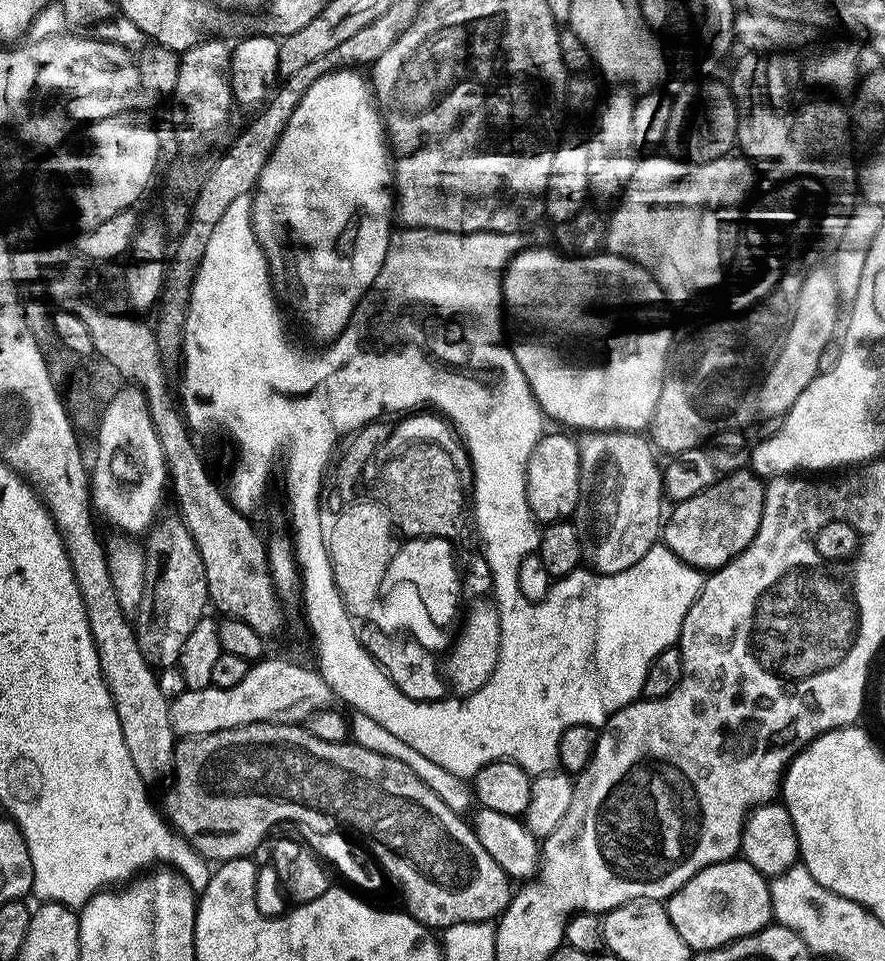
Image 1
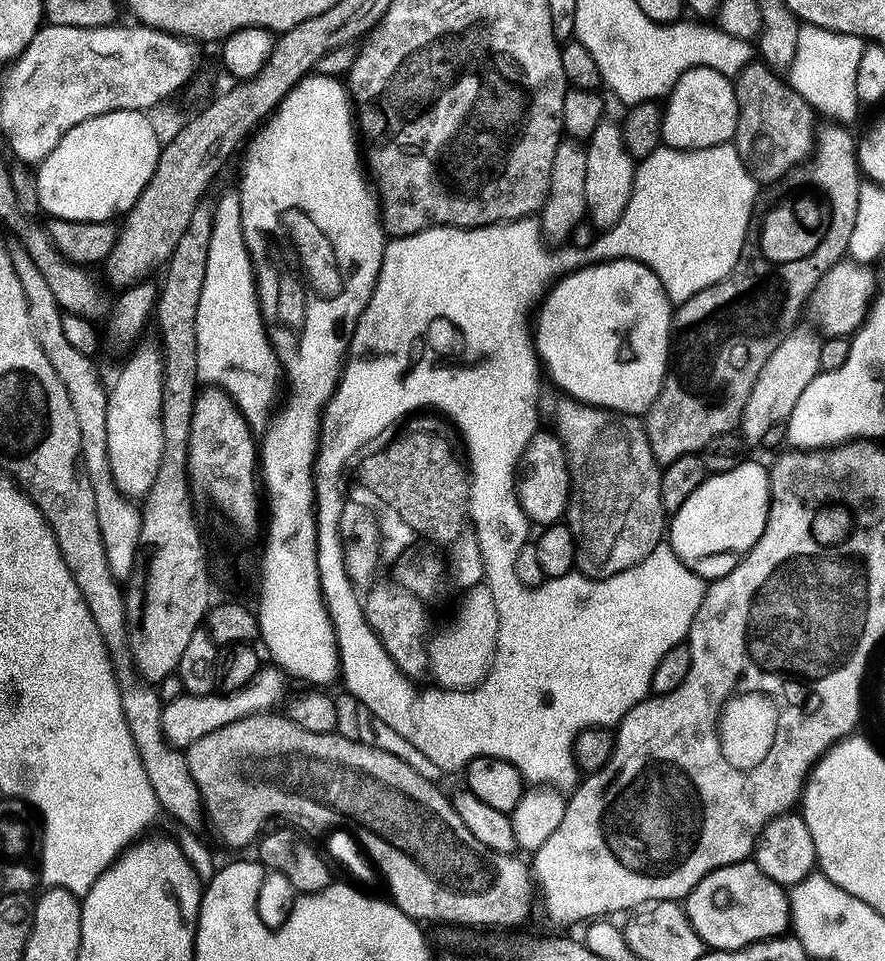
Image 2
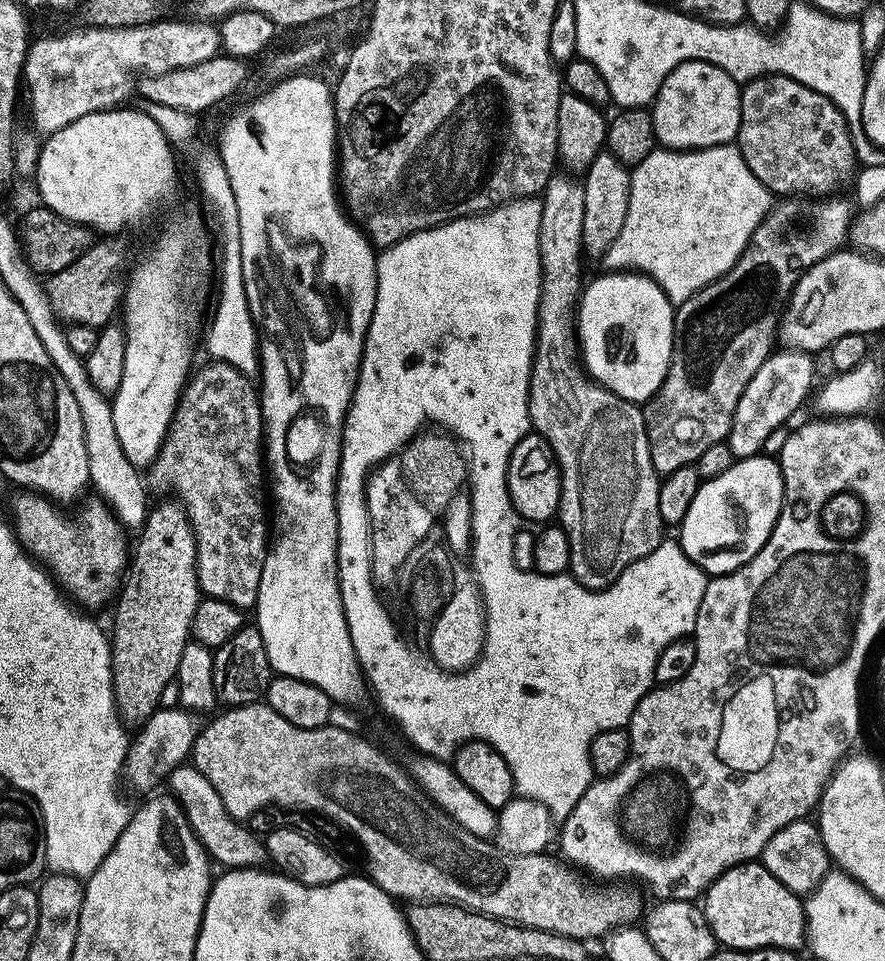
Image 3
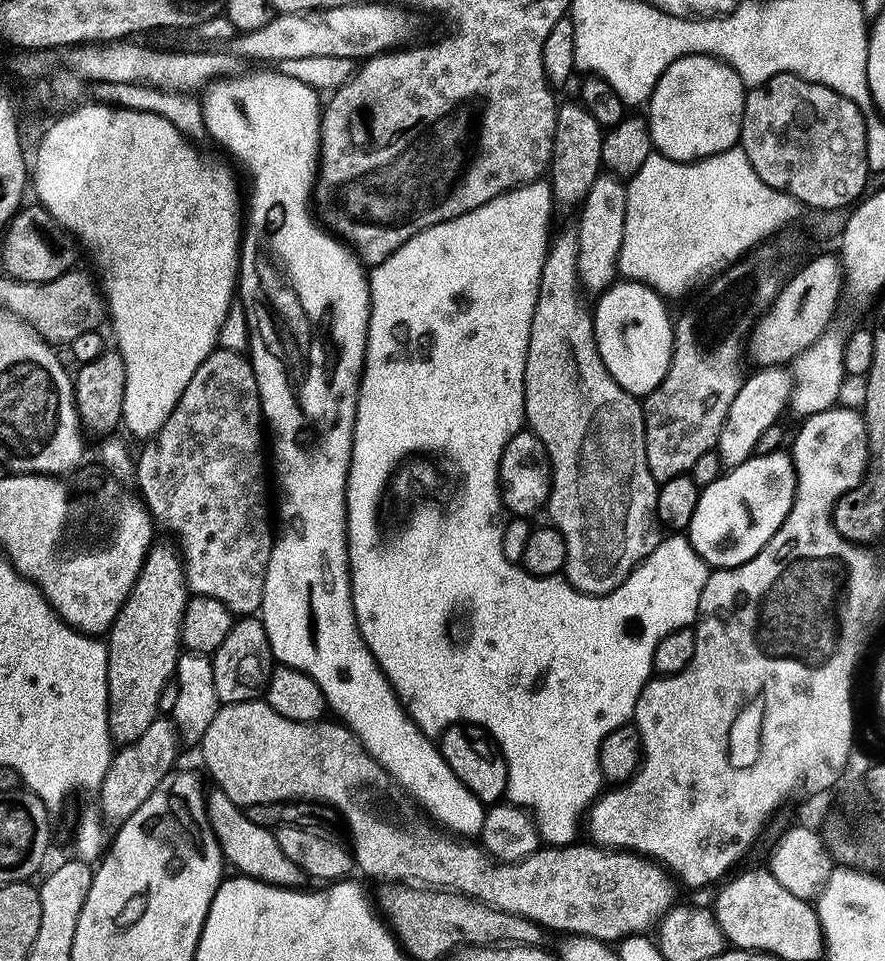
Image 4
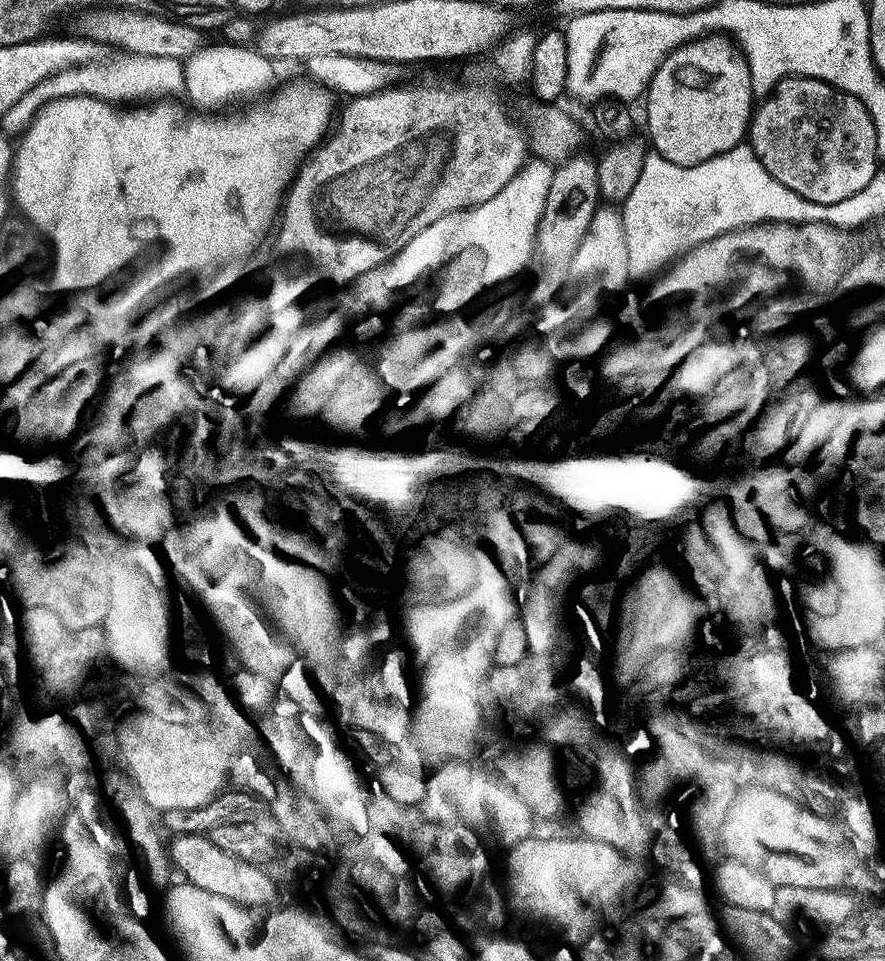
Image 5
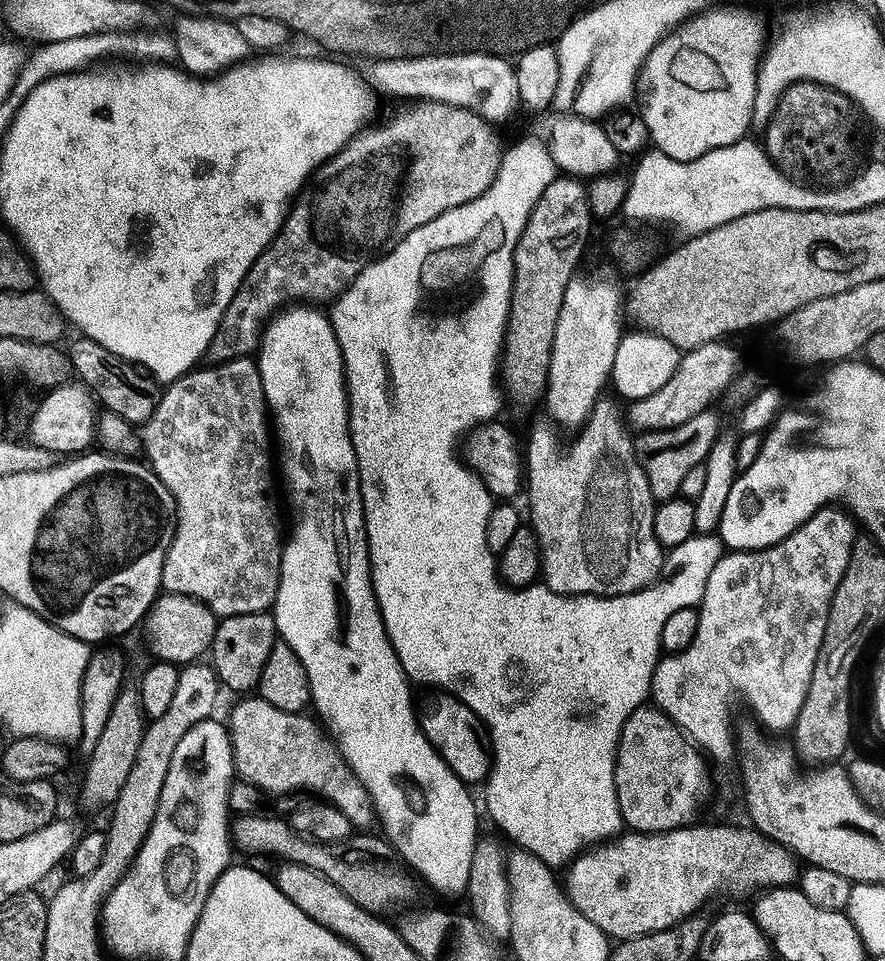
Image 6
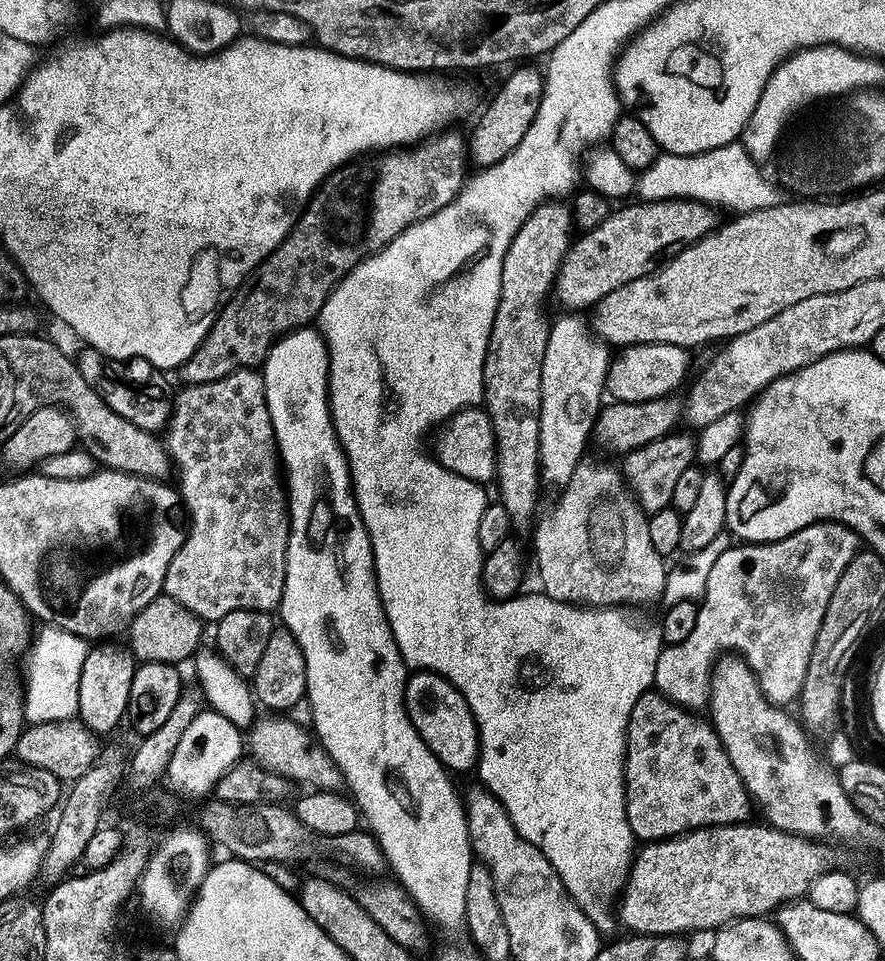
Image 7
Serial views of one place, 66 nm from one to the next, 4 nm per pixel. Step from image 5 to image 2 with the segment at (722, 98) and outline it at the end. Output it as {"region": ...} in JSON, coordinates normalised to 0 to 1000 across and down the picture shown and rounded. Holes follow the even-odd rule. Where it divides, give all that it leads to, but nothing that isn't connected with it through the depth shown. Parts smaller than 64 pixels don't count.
{"region":[[[782,71],[771,76],[754,99],[748,116],[747,147],[754,153],[774,156],[824,149],[835,121],[828,84],[800,71]]]}

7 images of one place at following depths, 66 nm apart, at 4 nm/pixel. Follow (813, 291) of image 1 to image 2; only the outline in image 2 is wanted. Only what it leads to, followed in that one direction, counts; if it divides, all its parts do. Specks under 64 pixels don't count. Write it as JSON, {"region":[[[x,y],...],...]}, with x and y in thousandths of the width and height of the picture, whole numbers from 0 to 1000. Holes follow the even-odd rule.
{"region":[[[896,344],[879,360],[879,364],[870,368],[870,377],[861,381],[856,398],[852,398],[847,414],[843,414],[843,427],[836,436],[834,450],[846,463],[858,463],[872,446],[880,446],[889,438],[906,406],[911,406],[911,402],[915,402],[918,394],[928,387],[925,379],[928,355],[922,354],[923,347],[904,344]]]}

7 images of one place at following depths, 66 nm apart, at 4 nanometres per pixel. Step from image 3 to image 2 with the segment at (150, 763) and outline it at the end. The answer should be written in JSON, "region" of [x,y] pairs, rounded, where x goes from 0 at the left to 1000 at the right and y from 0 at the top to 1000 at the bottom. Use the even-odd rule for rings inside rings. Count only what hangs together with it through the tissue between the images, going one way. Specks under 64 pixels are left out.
{"region":[[[311,693],[295,694],[293,701],[271,720],[254,720],[238,724],[214,724],[211,722],[197,726],[197,730],[183,736],[183,760],[185,769],[197,778],[210,780],[224,768],[237,764],[242,760],[251,760],[251,755],[260,755],[260,751],[269,751],[275,745],[286,745],[293,741],[306,741],[316,727],[320,729],[321,708],[323,703]]]}

